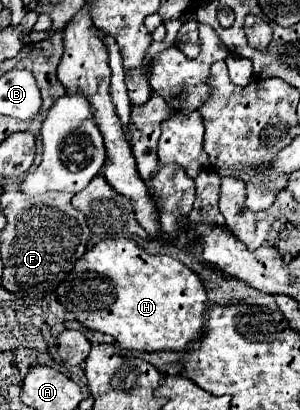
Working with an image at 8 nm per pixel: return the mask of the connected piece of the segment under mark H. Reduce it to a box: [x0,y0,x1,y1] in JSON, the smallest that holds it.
[57,238,207,352]

